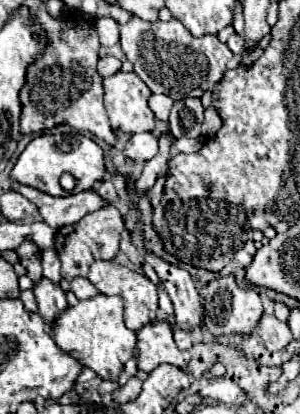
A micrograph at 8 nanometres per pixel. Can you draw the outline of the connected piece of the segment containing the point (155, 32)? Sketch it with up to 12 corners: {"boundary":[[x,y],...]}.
{"boundary":[[131,17],[121,49],[151,93],[211,91],[241,57],[177,19]]}

